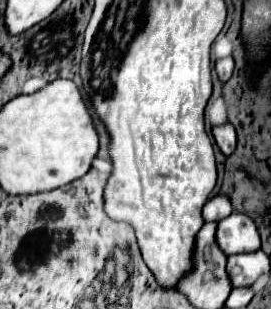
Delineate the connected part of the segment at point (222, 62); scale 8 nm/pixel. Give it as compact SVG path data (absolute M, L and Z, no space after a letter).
M233 57L217 59L217 63L215 63L215 71L217 71L219 79L225 83L225 81L231 77L231 73L233 73Z

